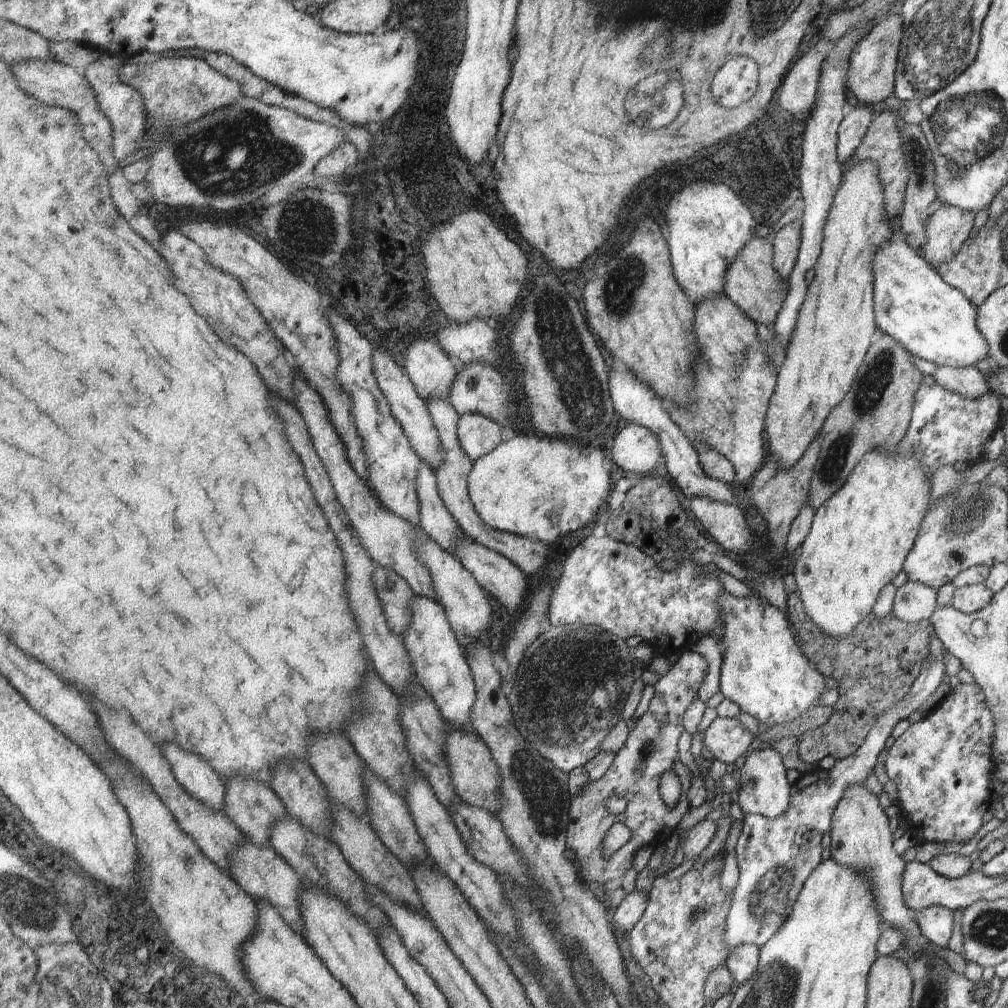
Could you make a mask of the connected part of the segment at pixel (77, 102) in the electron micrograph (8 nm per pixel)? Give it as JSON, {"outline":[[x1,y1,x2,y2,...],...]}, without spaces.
{"outline":[[25,59,22,60,22,63,13,63,9,66,17,80,21,82,21,88,25,88,25,92,29,92,31,96,35,96,42,103,70,110,73,116,77,115,89,146,99,153,101,162,110,174,117,170,119,164,114,152,112,122,101,110,96,94,89,81,83,76,82,71,53,59,48,61]]}

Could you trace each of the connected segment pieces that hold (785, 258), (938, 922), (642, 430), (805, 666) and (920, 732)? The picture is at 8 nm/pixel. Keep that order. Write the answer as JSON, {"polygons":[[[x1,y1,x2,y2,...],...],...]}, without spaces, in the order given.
{"polygons":[[[799,222,783,226,772,242,772,267,778,275,785,279,789,276,798,255,800,232]],[[935,905,911,912,911,916,917,923,921,936,927,942,939,948,946,946,953,926,952,911,941,905]],[[631,423,615,437,610,456,617,466,627,472,646,475,664,456,659,437,646,426]],[[725,592,719,598,719,610,720,610,720,619,724,624,721,627,723,634,721,636,721,641,725,645,724,652,720,654,720,671,718,678,718,691,721,692,724,699,729,699,733,701,741,710,741,712,746,712,749,716,757,719,759,723,763,724,777,724,780,722,787,722,793,718,797,718,802,712,805,712,807,708,811,708,814,705,817,705,817,699,820,698,820,694,827,690,823,687,823,677,815,670,815,667,801,654,798,645,794,641,792,632,790,631,790,624,784,614,773,608,771,604,767,603,763,597,735,597,732,594]],[[958,683,952,689,950,689,946,695,930,710,930,712,920,721,910,724,908,728,894,740,893,745,885,754,885,763,884,769,887,775,887,778,895,784,896,793,899,794,899,813,902,813,904,818,904,824,907,827,907,831,911,833,913,837,917,837,924,841,926,844,944,844,945,842,967,842,972,838,975,831,981,826,981,816,983,813,989,809,992,796,990,788,990,776,994,774,995,764,990,759,990,756,977,756,977,752,973,752,973,746,977,744,977,740,981,740,981,736,977,738,973,730,977,728,983,728,989,732,990,744,991,738,994,734,994,724,993,719,984,701,984,694,980,691,978,685,967,684,967,683]]]}

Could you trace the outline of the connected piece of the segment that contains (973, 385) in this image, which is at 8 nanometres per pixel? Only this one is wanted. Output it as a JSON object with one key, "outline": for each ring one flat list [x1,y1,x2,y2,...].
{"outline":[[935,367,932,377,942,388,970,399,979,398,989,390,985,376,976,367]]}

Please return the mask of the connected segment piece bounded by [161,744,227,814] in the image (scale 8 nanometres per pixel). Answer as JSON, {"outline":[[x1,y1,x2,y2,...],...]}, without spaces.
{"outline":[[177,744,161,748,181,786,211,810,226,814,226,784,211,765]]}

